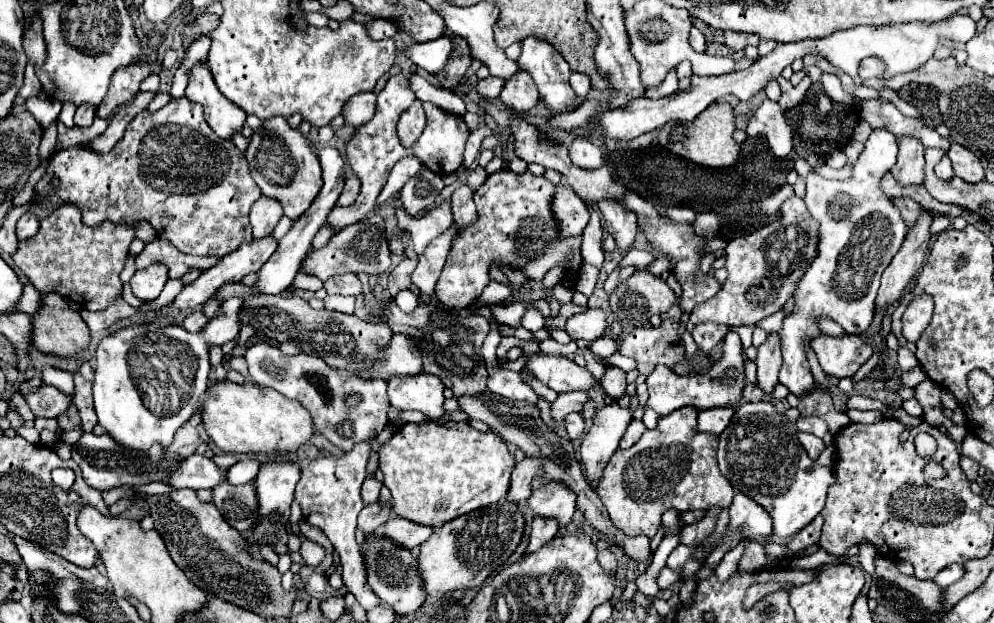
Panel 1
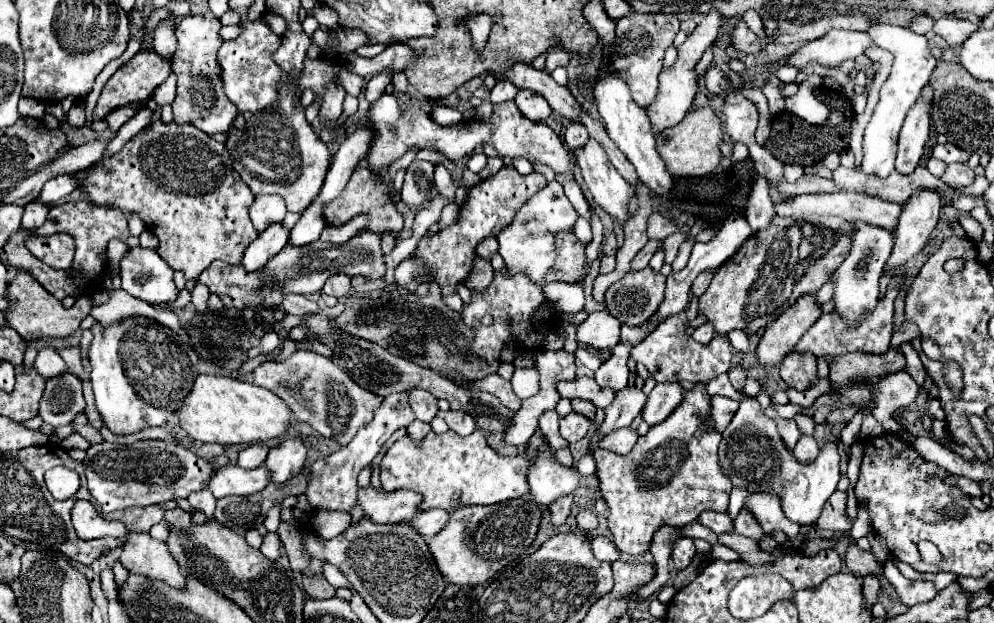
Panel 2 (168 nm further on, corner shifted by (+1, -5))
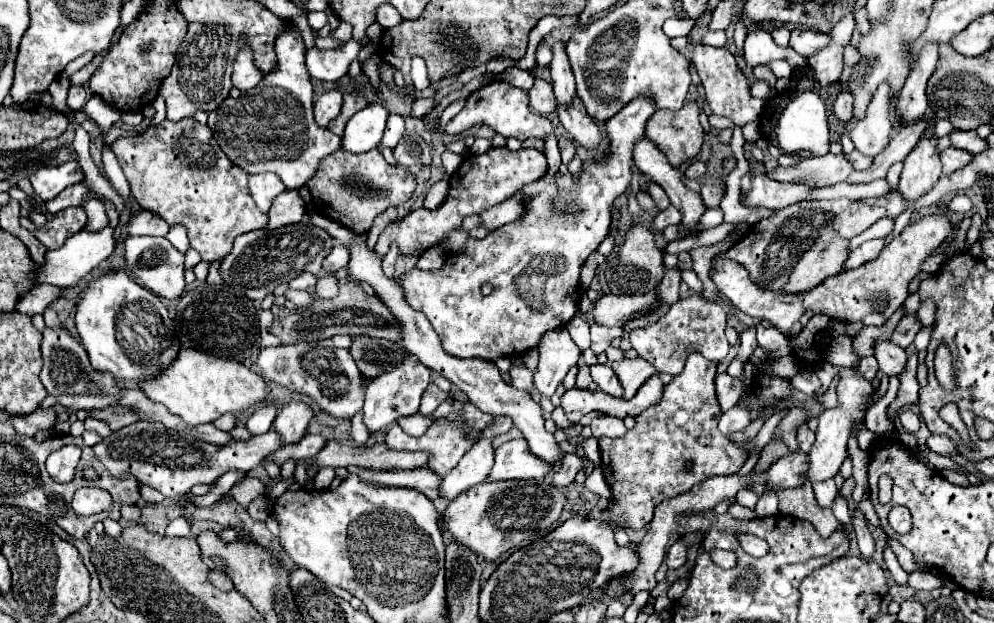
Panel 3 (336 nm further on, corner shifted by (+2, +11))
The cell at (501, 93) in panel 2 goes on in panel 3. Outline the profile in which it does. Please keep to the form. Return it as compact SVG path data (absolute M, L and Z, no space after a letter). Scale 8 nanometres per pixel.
M508 68L504 74L500 74L500 80L506 80L512 86L522 88L522 90L530 90L534 84L532 74L528 70L520 70L520 68Z

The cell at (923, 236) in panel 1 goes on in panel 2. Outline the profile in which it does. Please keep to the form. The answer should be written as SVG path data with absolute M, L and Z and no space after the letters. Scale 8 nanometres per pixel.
M917 192L903 204L903 216L895 230L893 254L885 264L887 274L897 274L927 244L941 210L941 196L933 192Z

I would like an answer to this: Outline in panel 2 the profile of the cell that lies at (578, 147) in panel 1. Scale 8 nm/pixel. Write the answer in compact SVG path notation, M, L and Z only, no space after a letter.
M571 122L571 124L567 126L567 130L565 130L565 144L569 146L571 152L583 148L583 146L587 144L587 140L589 140L589 134L587 134L587 130L583 128L583 124Z

